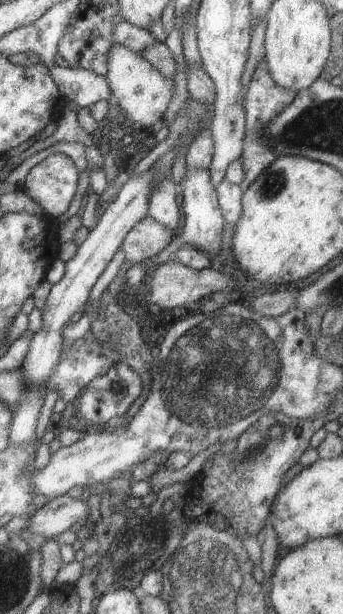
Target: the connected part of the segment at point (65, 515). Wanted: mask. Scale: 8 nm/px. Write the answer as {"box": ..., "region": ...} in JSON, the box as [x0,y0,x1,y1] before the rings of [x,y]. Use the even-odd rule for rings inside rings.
{"box":[26,495,89,538],"region":[[[60,495],[50,499],[32,517],[26,519],[26,531],[42,537],[55,538],[67,531],[81,518],[89,513],[87,501],[80,498],[72,499],[68,495]]]}

